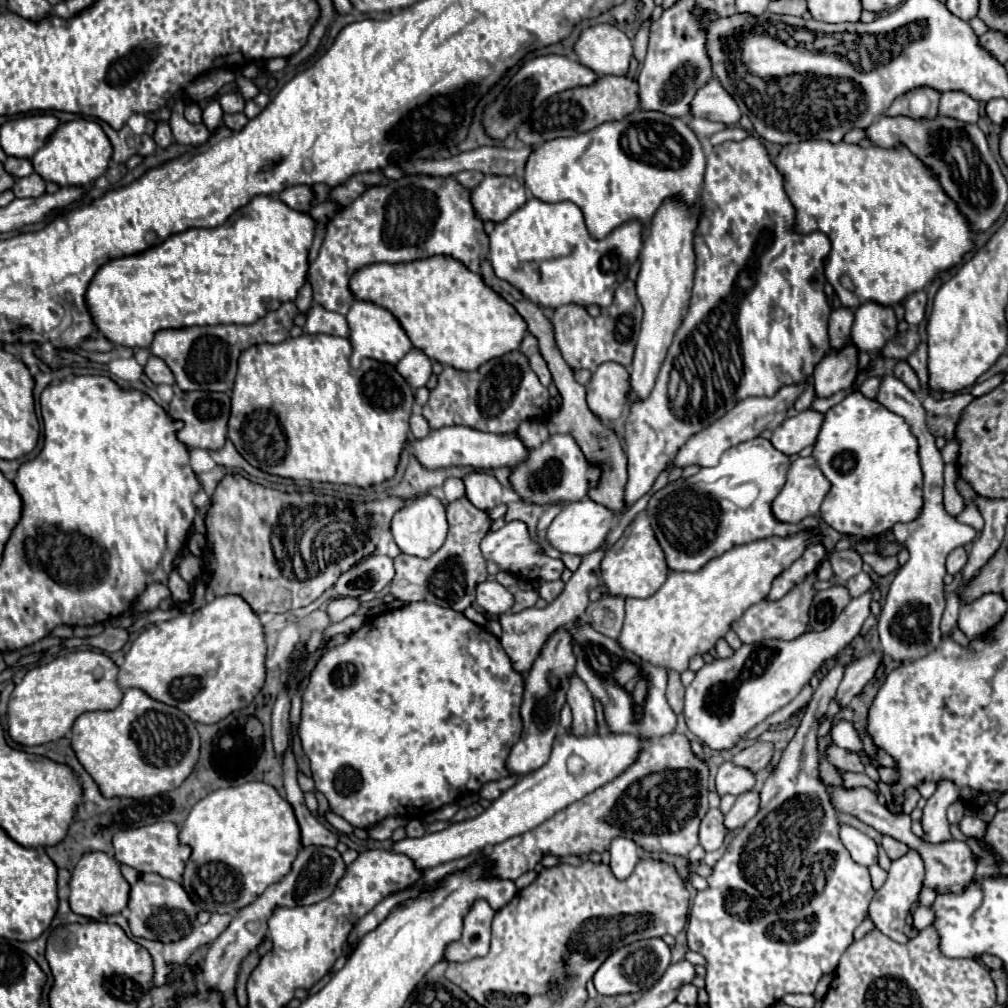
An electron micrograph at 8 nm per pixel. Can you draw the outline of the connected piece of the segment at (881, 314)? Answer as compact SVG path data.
M867 302L855 310L855 322L851 328L851 340L861 350L873 358L897 332L897 320L893 308L885 308Z

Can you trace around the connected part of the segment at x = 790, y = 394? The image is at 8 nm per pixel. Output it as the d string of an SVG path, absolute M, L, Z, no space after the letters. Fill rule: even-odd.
M799 384L799 386L785 386L781 388L773 398L757 398L757 396L751 396L751 398L745 398L741 400L731 412L727 412L723 418L719 418L717 422L713 422L711 426L703 428L701 432L693 434L685 446L677 452L677 456L671 460L671 466L673 468L687 468L687 466L699 466L699 468L709 468L709 466L715 466L721 458L721 454L741 442L747 442L747 440L753 440L757 438L763 430L773 430L777 428L783 420L785 420L785 412L793 406L793 402L797 400L797 396L805 390L805 384Z

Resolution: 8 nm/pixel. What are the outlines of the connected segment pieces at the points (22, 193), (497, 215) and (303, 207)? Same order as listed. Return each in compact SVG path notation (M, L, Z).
M39 174L17 178L13 186L13 194L15 198L39 198L45 194L45 180Z
M485 176L485 180L469 190L475 216L483 222L505 222L529 198L523 176Z
M293 186L293 188L287 188L279 194L279 198L291 206L293 210L299 210L299 212L309 212L311 208L311 202L313 202L313 190L311 186Z

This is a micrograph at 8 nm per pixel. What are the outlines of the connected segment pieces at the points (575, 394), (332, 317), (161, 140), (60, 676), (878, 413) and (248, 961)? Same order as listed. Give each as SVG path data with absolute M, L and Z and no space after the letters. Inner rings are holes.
M481 260L481 278L483 282L493 288L499 296L503 296L521 316L523 320L527 322L527 330L537 338L539 342L539 352L543 356L543 360L547 362L549 366L549 372L553 376L553 382L557 386L557 390L561 392L561 398L563 398L563 406L561 406L561 412L553 414L551 422L549 422L549 432L551 434L565 434L565 432L571 432L575 438L577 438L577 444L581 446L583 454L587 456L587 460L595 462L595 464L603 464L603 476L601 476L601 482L597 488L589 490L589 498L605 508L609 508L615 516L621 516L629 510L629 506L625 504L625 484L629 480L627 476L627 456L623 452L623 446L619 442L619 438L613 434L613 430L605 428L597 416L593 416L593 412L589 410L587 402L585 402L585 386L577 384L575 378L573 378L573 370L565 364L563 356L559 354L559 350L555 348L555 342L553 342L553 328L545 316L545 312L541 310L541 306L529 302L521 292L517 292L511 284L507 284L505 280L499 280L495 274L493 274L493 268L487 260Z
M313 304L303 326L305 334L333 334L333 336L349 336L349 326L345 316L337 312L329 312L319 304Z
M157 122L157 130L155 130L153 138L161 148L167 148L173 142L173 134L171 134L169 124L167 122Z
M79 650L79 652L69 652L65 656L59 656L51 660L49 664L37 664L27 670L23 680L15 686L9 704L7 704L7 726L9 726L9 736L13 742L21 746L39 746L47 744L53 740L59 740L69 734L73 722L83 714L83 712L93 712L93 710L113 710L117 704L121 704L121 688L117 686L117 666L109 660L107 654L103 652L93 652L93 650Z
M853 392L827 410L817 442L813 446L813 458L817 460L817 466L825 478L831 482L831 490L821 504L821 518L827 526L841 534L851 534L865 540L877 538L891 530L897 522L915 520L923 506L923 472L919 464L917 438L913 436L905 418L887 410L877 400L861 396L861 392Z
M265 938L265 940L263 940L253 952L249 952L249 956L241 962L241 970L239 970L239 974L237 974L237 1002L239 1002L239 1006L245 1006L245 1004L247 1004L245 984L247 984L247 978L249 978L249 974L251 974L251 970L259 964L261 956L263 956L265 952L269 952L269 950L271 950L271 940Z

